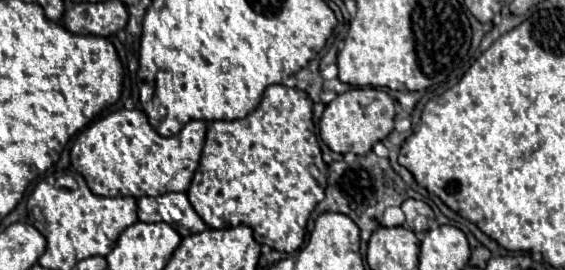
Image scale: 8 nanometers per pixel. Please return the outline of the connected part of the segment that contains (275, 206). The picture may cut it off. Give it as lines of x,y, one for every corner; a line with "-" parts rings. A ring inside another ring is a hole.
275,84
265,90
259,108
243,120
217,120
209,126
201,162
187,196
195,212
209,228
231,228
245,224
253,230
259,244
293,254
305,240
309,214
325,196
325,182
327,164
321,158
321,148
315,136
311,98
299,88

